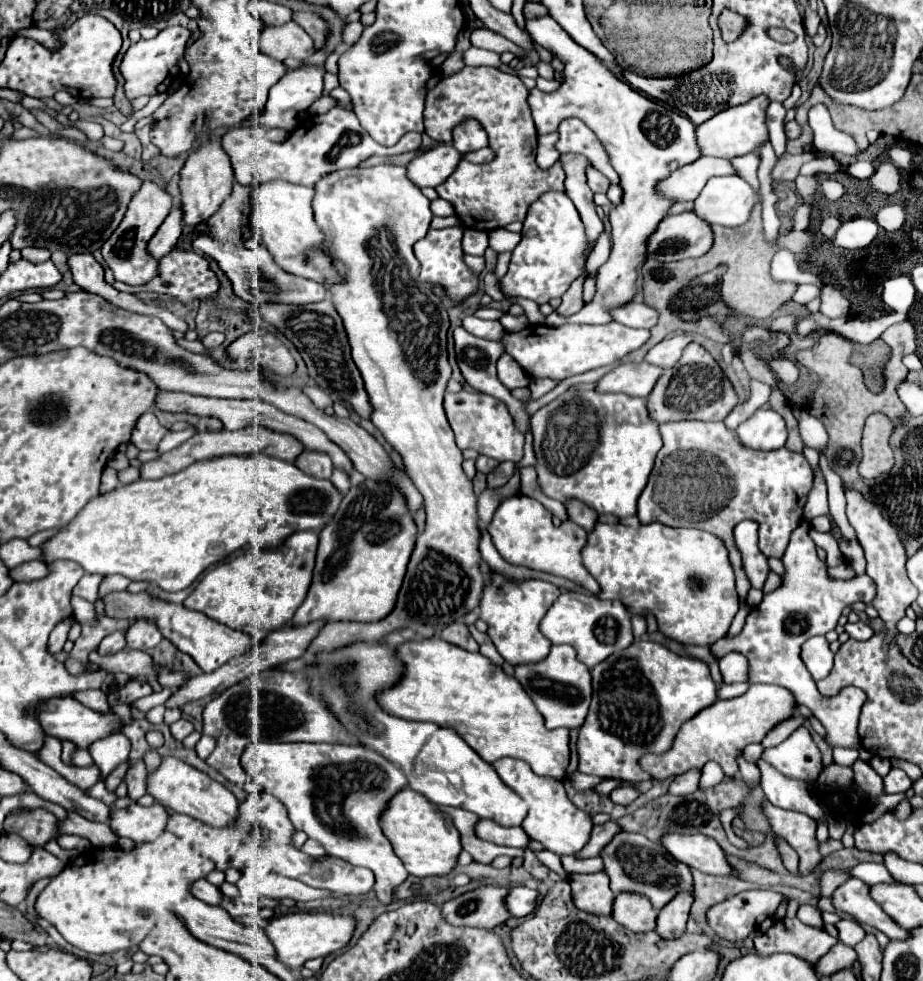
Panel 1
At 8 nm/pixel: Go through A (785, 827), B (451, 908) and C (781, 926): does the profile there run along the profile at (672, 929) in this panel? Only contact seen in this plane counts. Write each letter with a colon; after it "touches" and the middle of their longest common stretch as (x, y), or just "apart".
A: apart
B: apart
C: apart

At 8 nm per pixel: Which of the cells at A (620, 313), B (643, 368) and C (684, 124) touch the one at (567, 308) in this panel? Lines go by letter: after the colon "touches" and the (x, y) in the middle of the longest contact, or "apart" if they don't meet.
A: apart
B: apart
C: touches (568, 315)

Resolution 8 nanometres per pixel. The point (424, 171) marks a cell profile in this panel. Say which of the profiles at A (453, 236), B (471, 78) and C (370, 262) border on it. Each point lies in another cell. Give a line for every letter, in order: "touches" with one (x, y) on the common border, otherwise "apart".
A: apart
B: touches (450, 175)
C: touches (411, 180)

